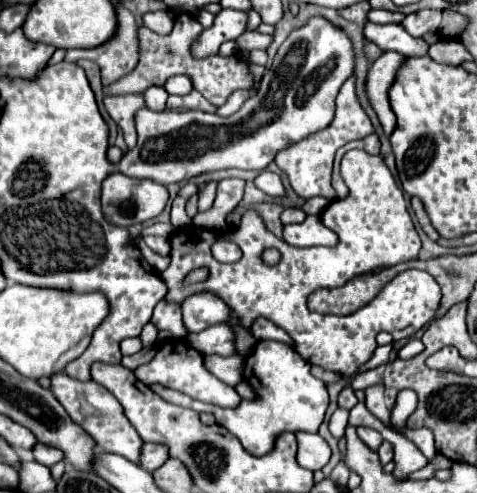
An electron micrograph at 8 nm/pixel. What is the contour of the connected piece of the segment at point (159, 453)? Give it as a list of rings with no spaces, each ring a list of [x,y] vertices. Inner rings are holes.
[[[144,443],[140,449],[140,467],[146,471],[156,471],[158,467],[162,467],[168,459],[168,451],[164,449],[164,445],[156,445],[156,443]]]

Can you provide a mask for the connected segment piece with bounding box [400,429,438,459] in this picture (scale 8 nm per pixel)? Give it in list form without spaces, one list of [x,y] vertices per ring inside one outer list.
[[[400,429],[400,433],[404,433],[410,441],[414,441],[414,443],[418,445],[418,449],[420,449],[428,459],[434,459],[434,457],[438,455],[430,431],[426,431],[426,429]]]

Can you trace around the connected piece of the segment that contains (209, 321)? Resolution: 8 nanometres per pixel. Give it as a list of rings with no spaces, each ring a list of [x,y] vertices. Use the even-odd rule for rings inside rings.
[[[212,293],[192,295],[184,301],[182,321],[188,335],[200,333],[206,327],[226,321],[226,319],[228,319],[228,307],[224,305],[224,301],[218,301]]]

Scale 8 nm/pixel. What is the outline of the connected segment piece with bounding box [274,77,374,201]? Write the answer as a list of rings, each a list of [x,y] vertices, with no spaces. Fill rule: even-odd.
[[[350,77],[338,97],[336,97],[336,115],[332,119],[332,125],[328,125],[326,129],[320,129],[318,133],[312,133],[304,139],[300,139],[294,145],[288,145],[286,149],[280,151],[274,161],[282,171],[288,173],[290,185],[292,189],[302,197],[302,199],[310,199],[310,197],[324,197],[328,201],[332,201],[336,197],[334,189],[332,189],[332,163],[334,163],[334,155],[336,151],[356,139],[364,139],[374,131],[368,115],[362,111],[358,99],[356,99],[356,91],[354,91],[354,77]]]

